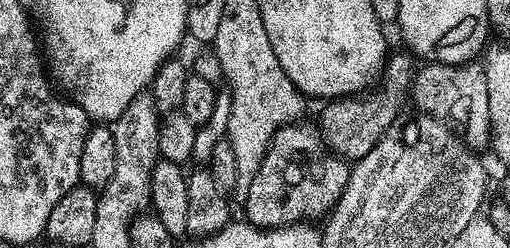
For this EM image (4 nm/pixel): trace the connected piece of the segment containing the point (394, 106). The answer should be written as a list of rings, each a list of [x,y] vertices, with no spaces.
[[[392,53],[386,59],[383,71],[385,90],[372,91],[368,96],[349,95],[346,98],[328,101],[324,105],[326,107],[322,110],[321,118],[317,122],[326,147],[336,156],[348,162],[361,159],[398,121],[397,116],[403,106],[404,98],[406,101],[412,89],[415,73],[415,66],[411,64],[412,57],[408,53],[405,54],[393,55]]]

